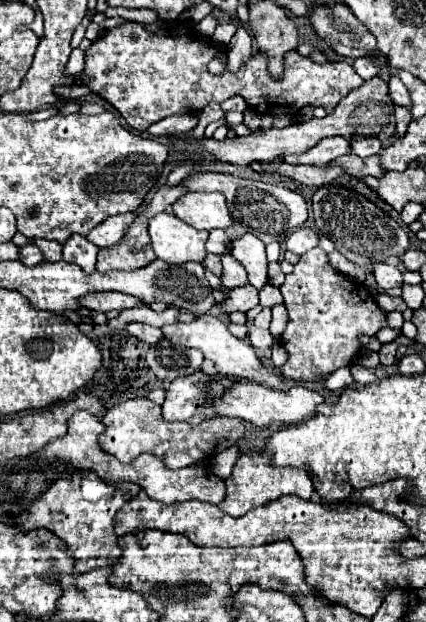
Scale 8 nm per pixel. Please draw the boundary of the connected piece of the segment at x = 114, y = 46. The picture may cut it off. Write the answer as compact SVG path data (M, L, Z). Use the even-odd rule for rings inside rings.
M126 22L106 30L86 50L86 66L82 76L78 76L90 92L110 102L128 126L140 132L146 132L150 124L170 114L200 112L208 102L224 102L232 96L242 96L258 114L284 112L292 116L304 106L322 106L330 114L348 92L364 82L348 62L316 64L296 50L284 54L284 72L280 78L270 76L264 52L246 58L240 70L232 72L226 66L228 54L222 46L196 38L182 22L170 24L166 34L148 32L138 22ZM214 58L224 62L222 74L208 72L208 64Z

